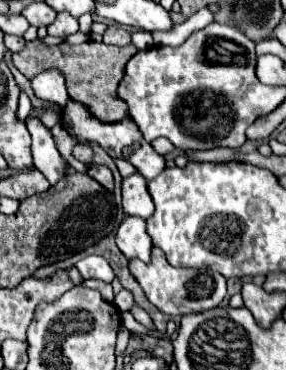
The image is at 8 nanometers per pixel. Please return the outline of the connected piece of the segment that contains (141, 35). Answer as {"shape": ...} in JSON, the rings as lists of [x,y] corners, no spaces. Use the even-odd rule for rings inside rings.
{"shape":[[[135,31],[131,35],[131,43],[137,47],[137,49],[149,49],[153,47],[153,37],[149,31]]]}

